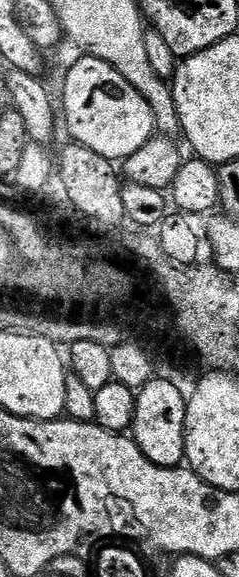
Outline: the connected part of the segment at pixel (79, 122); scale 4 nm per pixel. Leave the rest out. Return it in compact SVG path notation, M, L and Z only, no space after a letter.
M85 55L77 57L73 63L73 68L65 75L65 111L63 107L63 123L69 126L72 142L87 145L87 149L95 149L99 157L107 157L114 161L124 161L135 153L135 149L140 149L142 145L147 145L147 141L154 138L155 128L153 126L153 114L151 105L131 85L121 74L107 61L99 61L95 57Z

